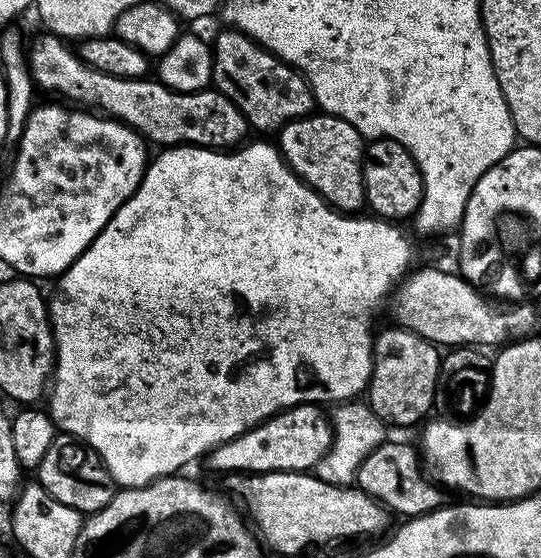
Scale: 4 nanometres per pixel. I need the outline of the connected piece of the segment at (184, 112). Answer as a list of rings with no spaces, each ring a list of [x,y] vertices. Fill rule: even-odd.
[[[38,36],[28,48],[28,61],[30,75],[39,89],[47,88],[50,92],[59,92],[67,101],[78,106],[85,106],[90,110],[97,110],[113,119],[121,120],[129,128],[133,128],[147,141],[155,140],[158,146],[182,146],[190,145],[200,148],[213,148],[215,150],[226,150],[231,146],[238,146],[247,139],[246,132],[251,131],[249,122],[244,114],[232,103],[224,93],[207,86],[201,92],[175,92],[174,89],[166,87],[157,78],[127,78],[125,76],[113,76],[104,74],[100,70],[90,68],[73,51],[70,52],[54,36]]]

